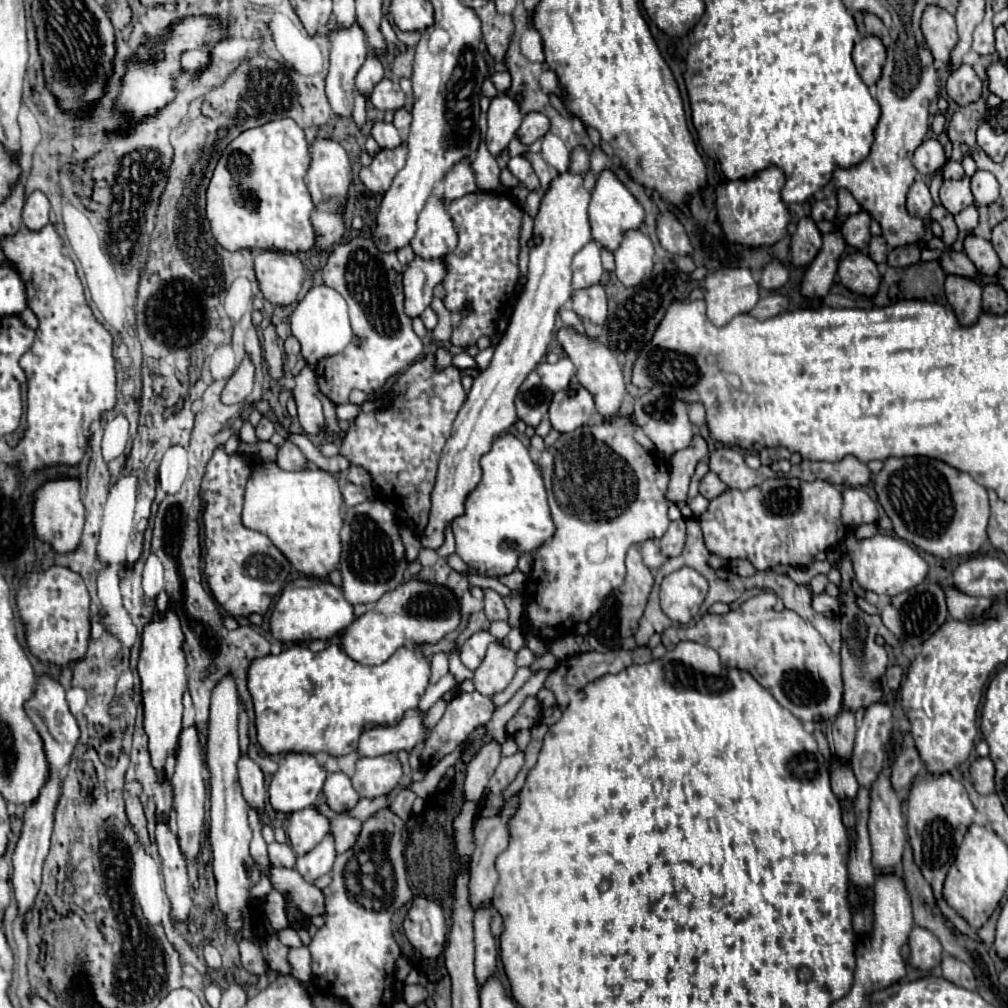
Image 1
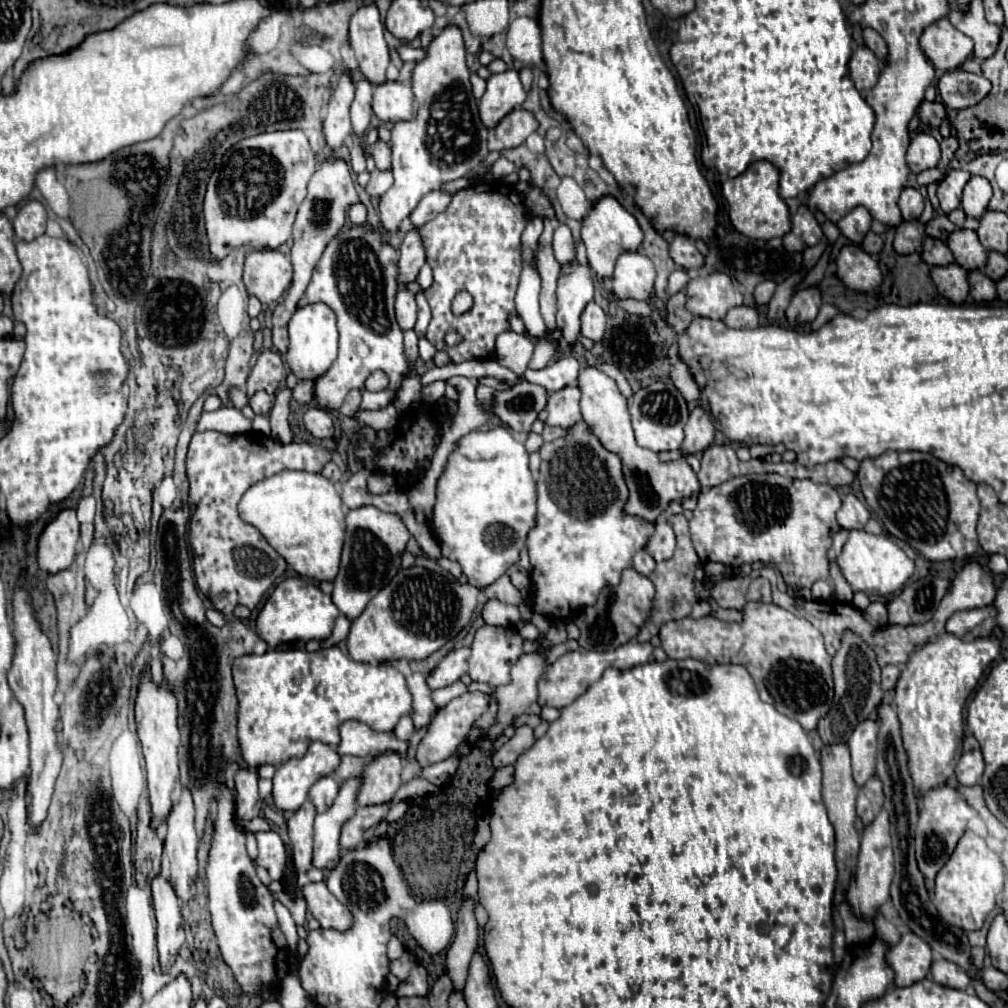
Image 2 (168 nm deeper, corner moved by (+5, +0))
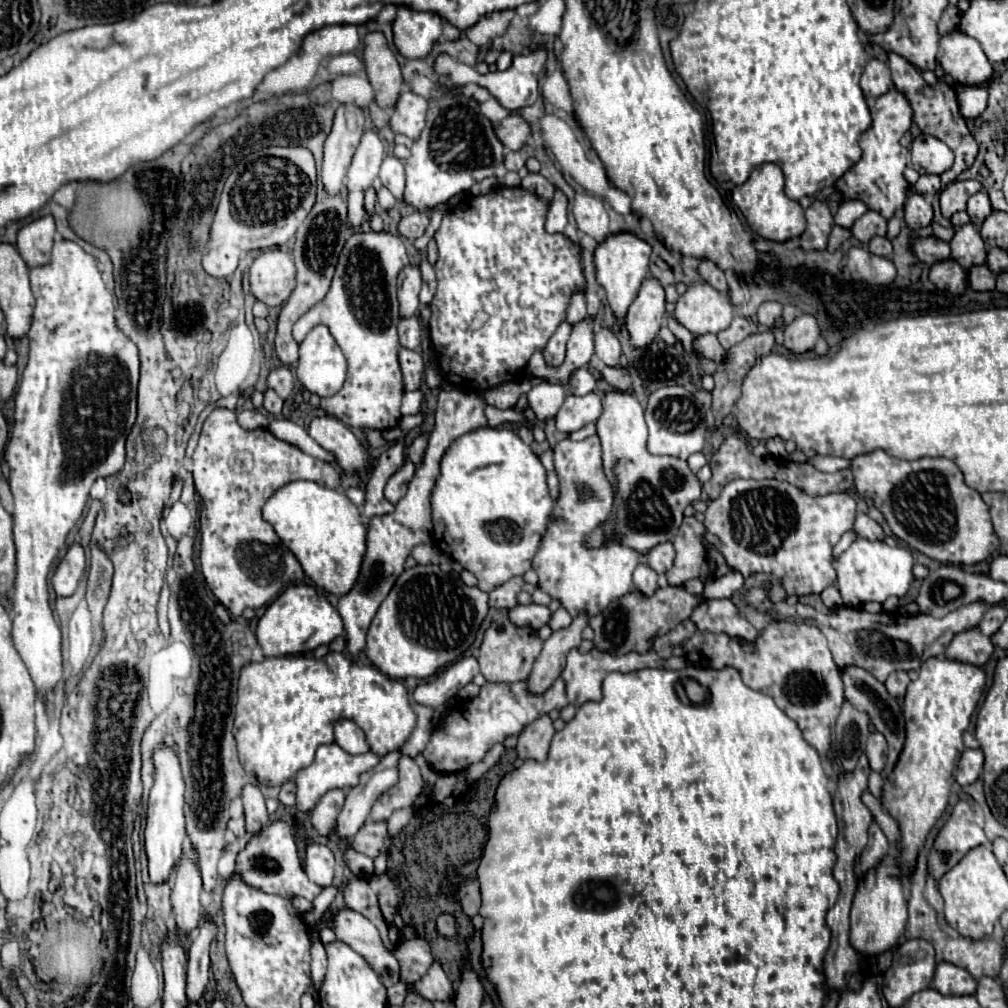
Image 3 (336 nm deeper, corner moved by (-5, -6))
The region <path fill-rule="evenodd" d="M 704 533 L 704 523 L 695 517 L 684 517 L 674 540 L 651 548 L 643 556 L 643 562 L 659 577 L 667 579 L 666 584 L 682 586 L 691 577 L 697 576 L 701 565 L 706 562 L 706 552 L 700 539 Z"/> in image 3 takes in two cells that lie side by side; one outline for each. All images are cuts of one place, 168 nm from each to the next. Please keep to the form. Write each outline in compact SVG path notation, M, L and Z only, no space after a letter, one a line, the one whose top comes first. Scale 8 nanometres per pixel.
M684 517L672 541L675 558L673 566L664 576L664 580L667 579L666 584L682 586L691 577L700 573L701 565L706 562L706 552L700 539L704 533L704 523L695 517Z
M663 542L663 544L651 548L651 551L643 556L643 562L655 570L659 577L664 577L673 566L674 558L675 548L672 542Z

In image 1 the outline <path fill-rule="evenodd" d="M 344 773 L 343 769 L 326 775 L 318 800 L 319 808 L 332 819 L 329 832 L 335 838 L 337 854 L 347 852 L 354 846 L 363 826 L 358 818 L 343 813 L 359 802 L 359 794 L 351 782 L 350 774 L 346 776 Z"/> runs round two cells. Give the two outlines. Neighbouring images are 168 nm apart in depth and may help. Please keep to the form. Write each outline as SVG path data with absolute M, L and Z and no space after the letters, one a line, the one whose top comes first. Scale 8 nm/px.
M344 769L328 773L320 793L321 798L325 799L326 806L338 813L343 813L359 802L359 794L351 782L350 774L347 773L346 776L344 773Z
M325 799L318 800L319 808L323 810L324 814L329 815L331 821L331 834L335 838L336 853L342 854L347 852L357 842L363 822L354 818L353 816L345 815L344 813L338 813L330 810L326 806Z

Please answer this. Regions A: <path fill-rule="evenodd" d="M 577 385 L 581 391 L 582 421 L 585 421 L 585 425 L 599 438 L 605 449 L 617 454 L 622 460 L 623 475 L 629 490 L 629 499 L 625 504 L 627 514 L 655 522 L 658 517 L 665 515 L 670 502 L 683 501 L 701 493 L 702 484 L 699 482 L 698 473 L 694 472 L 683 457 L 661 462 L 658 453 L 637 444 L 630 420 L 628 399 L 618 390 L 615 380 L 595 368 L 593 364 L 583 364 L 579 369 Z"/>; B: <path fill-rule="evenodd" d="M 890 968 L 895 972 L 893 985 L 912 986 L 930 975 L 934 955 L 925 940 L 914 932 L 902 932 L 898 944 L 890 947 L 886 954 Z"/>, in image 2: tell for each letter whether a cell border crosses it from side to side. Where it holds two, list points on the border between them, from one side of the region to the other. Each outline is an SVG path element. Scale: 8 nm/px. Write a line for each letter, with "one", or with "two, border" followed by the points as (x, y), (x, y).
A: one
B: one

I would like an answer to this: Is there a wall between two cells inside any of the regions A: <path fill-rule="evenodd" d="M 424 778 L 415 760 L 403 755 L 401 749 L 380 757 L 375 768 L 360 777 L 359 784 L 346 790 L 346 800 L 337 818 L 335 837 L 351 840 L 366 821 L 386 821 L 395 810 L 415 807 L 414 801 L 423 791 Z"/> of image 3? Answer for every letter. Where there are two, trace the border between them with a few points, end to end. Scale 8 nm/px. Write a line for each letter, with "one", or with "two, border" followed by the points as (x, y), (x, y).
A: two, border (403, 755), (398, 761), (398, 779), (396, 783), (372, 805), (369, 819)

